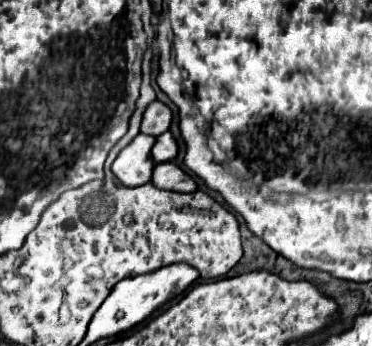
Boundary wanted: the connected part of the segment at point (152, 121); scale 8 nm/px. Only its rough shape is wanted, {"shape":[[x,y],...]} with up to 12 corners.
{"shape":[[162,101],[148,105],[140,131],[158,137],[172,125],[172,111]]}

